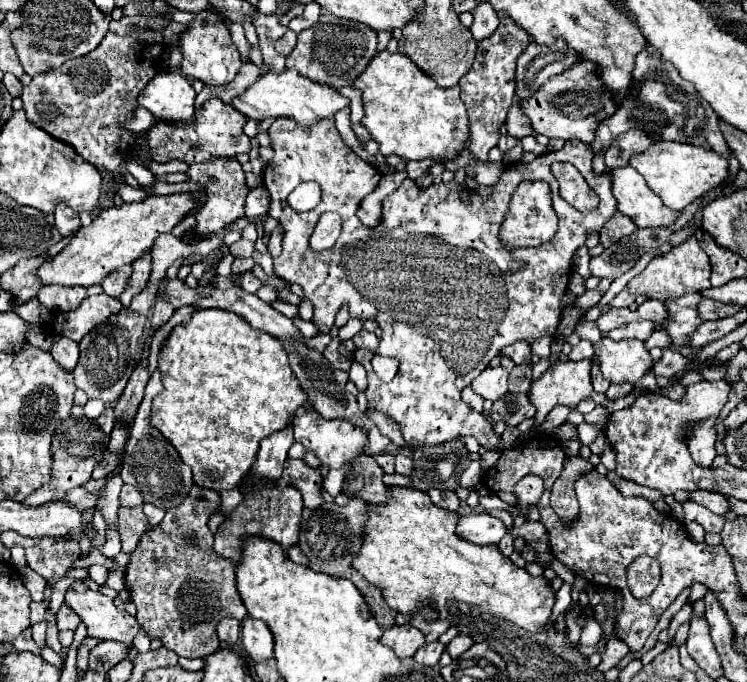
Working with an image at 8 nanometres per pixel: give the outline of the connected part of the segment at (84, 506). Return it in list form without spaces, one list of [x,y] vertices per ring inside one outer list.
[[[77,487],[77,489],[71,489],[67,493],[67,503],[75,505],[77,509],[81,511],[87,511],[87,509],[95,509],[97,507],[97,497],[101,497],[103,491],[87,491],[85,487]]]

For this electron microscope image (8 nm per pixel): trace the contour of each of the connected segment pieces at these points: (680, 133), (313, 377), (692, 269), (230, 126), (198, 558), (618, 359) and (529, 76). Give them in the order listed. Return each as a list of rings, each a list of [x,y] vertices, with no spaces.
[[[649,45],[645,51],[637,55],[635,61],[635,71],[633,77],[639,83],[635,91],[623,101],[623,105],[609,117],[605,119],[595,135],[595,141],[591,143],[593,155],[599,151],[607,151],[613,137],[629,131],[629,129],[641,129],[641,131],[657,131],[665,141],[679,141],[679,143],[689,143],[697,145],[709,151],[715,151],[717,155],[731,159],[729,145],[723,139],[723,133],[719,129],[719,117],[717,113],[707,105],[707,101],[693,89],[691,83],[681,81],[677,69],[671,63],[665,63],[661,55]]]
[[[283,341],[283,347],[285,347],[287,353],[289,353],[291,369],[293,369],[293,373],[299,377],[301,387],[307,391],[309,401],[313,403],[313,409],[319,411],[325,419],[347,419],[347,421],[351,421],[353,425],[365,429],[367,435],[369,435],[369,441],[367,441],[365,451],[367,451],[369,455],[387,453],[387,447],[391,445],[391,441],[389,441],[389,437],[383,437],[383,435],[381,435],[381,431],[377,429],[377,425],[371,423],[371,421],[365,417],[365,413],[359,411],[355,395],[351,395],[351,393],[345,389],[345,385],[347,385],[347,373],[335,369],[321,353],[315,353],[315,351],[311,351],[311,349],[307,349],[305,345],[297,343],[297,341],[293,341],[293,343],[285,343],[285,341]]]
[[[691,235],[685,243],[673,247],[669,253],[665,253],[663,257],[653,259],[645,271],[641,271],[635,279],[629,281],[629,289],[633,295],[645,295],[651,299],[659,299],[659,301],[667,301],[667,299],[677,299],[683,297],[689,291],[703,291],[709,289],[709,273],[711,273],[711,265],[709,265],[709,257],[705,255],[705,251],[697,245],[697,239]]]
[[[211,99],[205,103],[203,111],[197,115],[195,123],[189,127],[173,127],[171,123],[157,123],[147,131],[147,143],[149,143],[149,153],[153,161],[165,163],[169,159],[179,159],[185,163],[202,163],[213,157],[235,157],[239,153],[249,153],[251,149],[251,139],[243,133],[247,117],[233,109],[231,105],[223,103],[221,99]]]
[[[193,485],[189,497],[141,537],[125,569],[125,583],[131,601],[135,593],[135,617],[143,631],[149,639],[159,639],[163,647],[187,659],[205,657],[219,649],[215,629],[223,617],[243,619],[247,615],[235,585],[235,563],[213,551],[213,535],[207,523],[219,507],[221,495],[217,491]]]
[[[603,337],[595,343],[595,357],[601,363],[601,373],[611,383],[637,383],[653,371],[653,359],[643,341],[613,341]]]
[[[557,39],[551,47],[529,43],[527,49],[517,59],[517,95],[519,99],[531,97],[551,75],[561,73],[579,59],[575,51]]]

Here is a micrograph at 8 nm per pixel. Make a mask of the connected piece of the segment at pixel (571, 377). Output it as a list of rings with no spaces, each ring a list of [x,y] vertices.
[[[583,359],[583,361],[577,361],[577,363],[573,363],[573,361],[561,361],[561,363],[551,365],[537,381],[533,381],[531,391],[529,391],[529,399],[531,399],[531,403],[537,407],[537,415],[535,415],[535,419],[533,419],[535,425],[533,425],[533,429],[531,429],[533,435],[539,431],[541,423],[543,423],[545,417],[547,417],[547,413],[549,413],[553,407],[557,407],[557,405],[577,407],[579,401],[583,401],[583,399],[593,399],[597,405],[605,405],[609,413],[613,413],[631,406],[639,395],[649,393],[648,391],[639,393],[632,391],[625,397],[616,399],[615,401],[609,401],[605,395],[595,393],[593,385],[591,385],[591,373],[589,373],[589,371],[591,371],[591,361],[589,361],[589,359]]]

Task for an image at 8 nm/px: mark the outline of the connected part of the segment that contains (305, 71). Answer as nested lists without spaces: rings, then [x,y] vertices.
[[[321,15],[313,27],[299,33],[295,49],[287,55],[287,67],[317,83],[341,89],[345,85],[351,85],[365,71],[375,55],[375,49],[377,33],[367,25]]]

